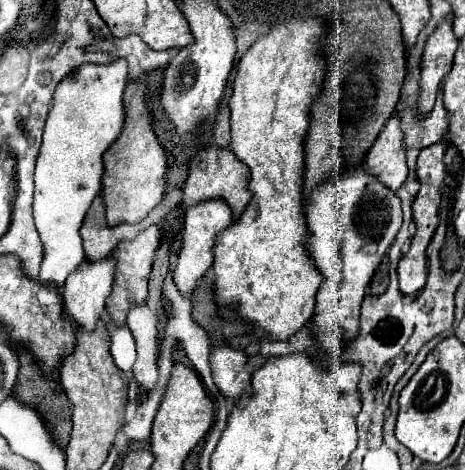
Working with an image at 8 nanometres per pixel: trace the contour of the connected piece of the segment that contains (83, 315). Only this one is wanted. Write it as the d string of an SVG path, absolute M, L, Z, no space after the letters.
M112 256L102 258L100 262L90 262L84 260L68 278L66 284L62 288L62 296L64 296L64 306L66 306L66 314L72 318L74 324L86 328L86 330L94 330L96 322L100 320L104 306L106 306L106 298L110 294L112 288L112 278L114 278L114 262Z

